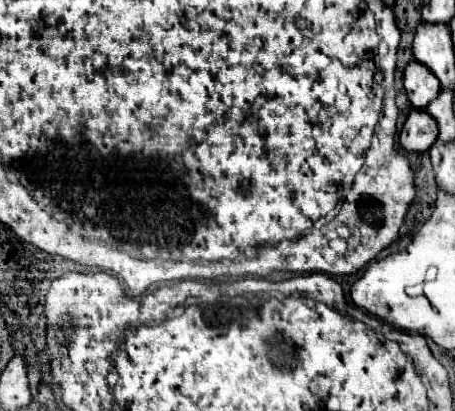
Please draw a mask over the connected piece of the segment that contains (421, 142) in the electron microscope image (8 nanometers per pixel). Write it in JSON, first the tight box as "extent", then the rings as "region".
{"extent":[399,110,437,152],"region":[[[411,110],[401,134],[399,144],[407,152],[427,152],[437,140],[437,124],[425,110]]]}

